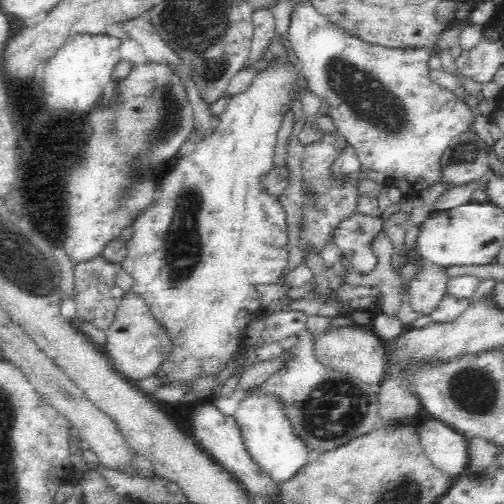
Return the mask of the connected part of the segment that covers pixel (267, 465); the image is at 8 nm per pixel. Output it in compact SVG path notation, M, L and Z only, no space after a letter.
M249 391L243 396L234 417L239 421L243 433L243 440L254 460L254 463L260 467L260 470L272 480L272 483L278 484L284 482L289 476L296 474L299 468L309 460L308 451L300 440L294 437L292 426L281 414L279 404L269 398L269 396L251 396Z

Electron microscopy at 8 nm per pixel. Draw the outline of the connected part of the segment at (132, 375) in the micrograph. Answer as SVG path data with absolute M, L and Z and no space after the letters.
M128 290L120 298L116 318L105 331L106 344L104 354L109 359L113 369L127 381L135 383L137 380L151 376L160 364L162 355L168 350L169 342L159 329L148 310L148 305L138 292Z

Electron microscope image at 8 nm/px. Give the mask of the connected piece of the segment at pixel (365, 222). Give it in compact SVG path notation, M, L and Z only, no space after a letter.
M355 213L350 221L336 230L334 242L341 256L358 267L360 274L370 273L377 264L374 238L384 228L380 216Z

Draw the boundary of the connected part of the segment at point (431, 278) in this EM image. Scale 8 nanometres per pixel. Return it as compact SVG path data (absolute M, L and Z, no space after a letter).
M426 264L426 270L416 272L409 282L409 305L419 317L428 316L446 296L446 283L449 278L437 271L435 265Z

